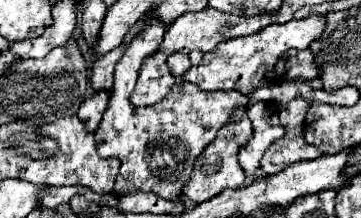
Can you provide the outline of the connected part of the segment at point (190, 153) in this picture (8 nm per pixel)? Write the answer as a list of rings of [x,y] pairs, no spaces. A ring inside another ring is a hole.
[[[153,21],[133,45],[129,53],[121,57],[115,69],[115,85],[109,97],[107,111],[95,131],[97,151],[101,157],[117,157],[121,161],[119,175],[113,185],[115,195],[127,195],[131,191],[155,193],[169,201],[183,201],[183,187],[189,181],[195,159],[217,137],[217,131],[231,119],[239,105],[247,105],[249,99],[241,91],[203,91],[193,83],[175,83],[165,101],[151,107],[133,107],[129,95],[137,83],[139,69],[153,51],[159,49],[165,29]]]

